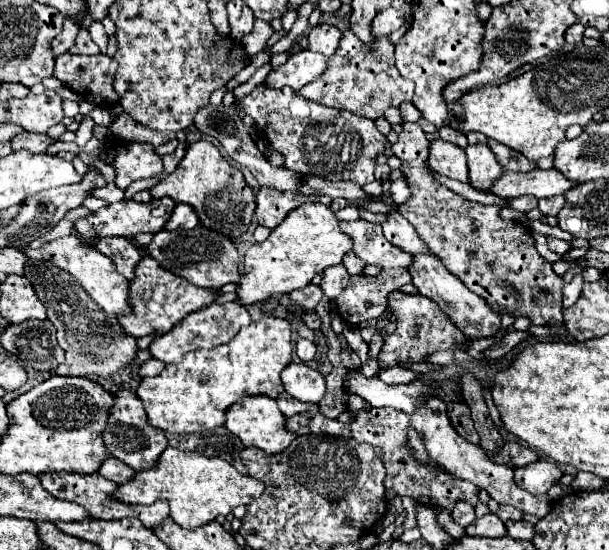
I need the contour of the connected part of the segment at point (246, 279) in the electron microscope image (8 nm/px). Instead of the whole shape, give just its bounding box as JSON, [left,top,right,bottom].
[237,203,351,305]

